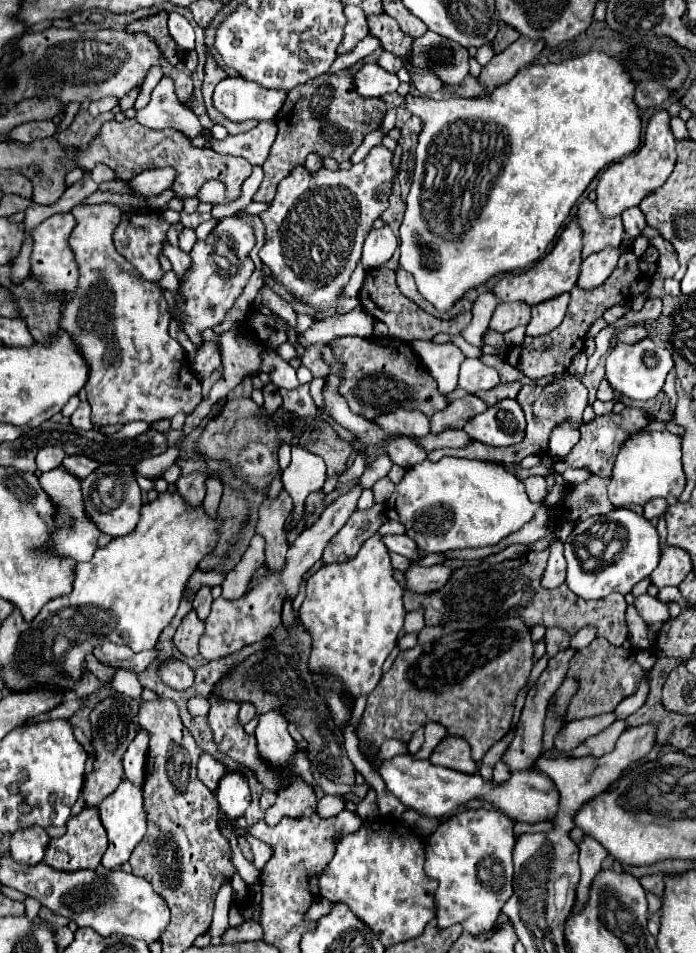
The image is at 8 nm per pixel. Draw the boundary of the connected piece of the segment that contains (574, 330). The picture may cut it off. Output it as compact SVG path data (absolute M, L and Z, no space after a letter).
M626 250L620 256L620 262L614 268L614 272L608 276L606 284L596 286L592 290L586 290L586 288L580 288L580 286L574 286L574 290L570 290L572 298L570 298L564 322L556 330L552 330L550 334L542 336L542 344L552 344L552 350L540 350L540 340L528 336L522 344L508 348L506 360L512 366L516 366L522 374L526 374L530 380L540 380L540 378L550 376L550 374L556 374L556 376L566 374L570 360L584 350L584 340L586 340L590 326L604 314L604 310L610 308L610 306L622 304L622 302L630 302L630 298L632 298L630 286L642 276L638 262L640 262L640 256L636 256L632 250Z

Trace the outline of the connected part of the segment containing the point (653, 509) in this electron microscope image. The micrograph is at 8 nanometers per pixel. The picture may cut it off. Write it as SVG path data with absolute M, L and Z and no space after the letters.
M654 498L644 506L644 516L646 516L646 520L650 520L650 522L656 524L656 520L658 520L666 510L668 510L666 501L662 498Z

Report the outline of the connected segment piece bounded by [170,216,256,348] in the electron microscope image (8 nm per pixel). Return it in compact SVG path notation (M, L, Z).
M224 218L206 240L198 240L190 252L192 264L184 272L178 284L178 296L180 300L174 300L172 316L180 322L182 330L190 338L190 342L198 348L204 344L202 332L206 328L218 326L226 314L232 310L240 294L244 292L252 272L254 262L250 260L250 250L254 246L254 232L252 228L242 222L240 218Z

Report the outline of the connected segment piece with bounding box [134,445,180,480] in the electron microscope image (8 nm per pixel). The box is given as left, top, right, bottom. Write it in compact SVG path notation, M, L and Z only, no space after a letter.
M179 445L168 447L164 454L160 454L160 456L154 456L154 458L148 458L148 460L140 462L134 470L136 470L138 474L142 474L142 476L150 478L150 480L156 480L156 478L160 478L160 472L168 470L168 468L176 462L176 458L178 458L180 454L179 449Z

